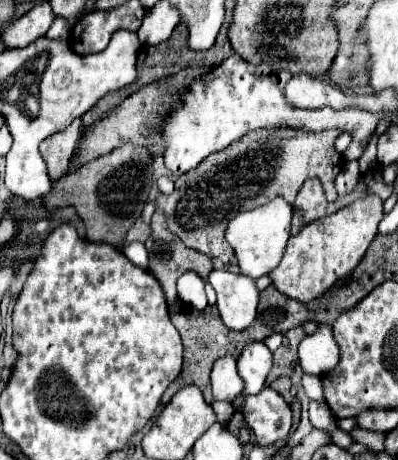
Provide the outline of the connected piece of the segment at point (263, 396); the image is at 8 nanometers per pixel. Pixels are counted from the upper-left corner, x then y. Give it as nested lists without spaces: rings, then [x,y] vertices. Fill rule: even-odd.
[[[264,387],[256,395],[244,397],[244,403],[238,409],[240,413],[246,413],[246,423],[252,427],[256,437],[276,437],[284,439],[290,433],[290,423],[292,423],[292,411],[288,403],[282,399],[280,393],[276,393],[270,387]],[[264,415],[272,415],[270,427],[264,427]]]

